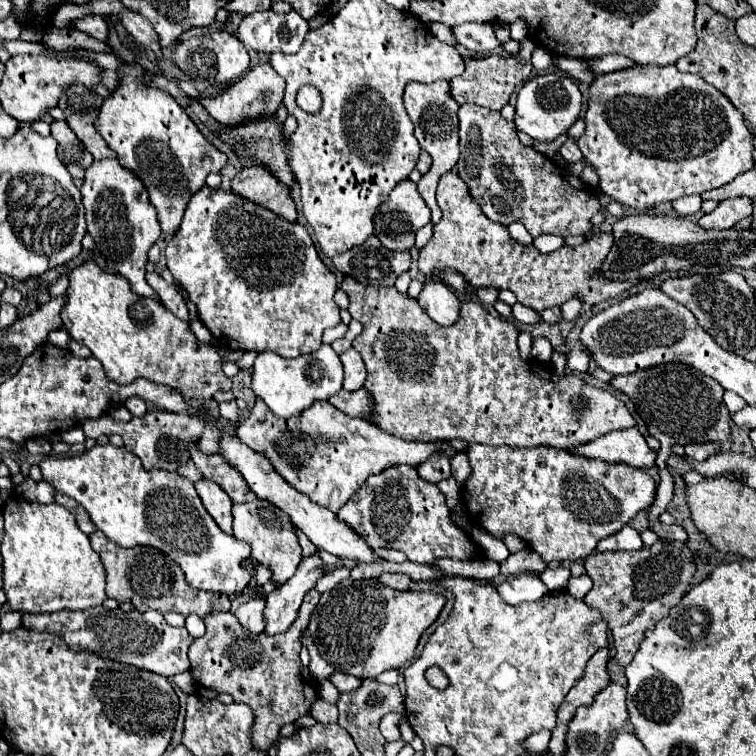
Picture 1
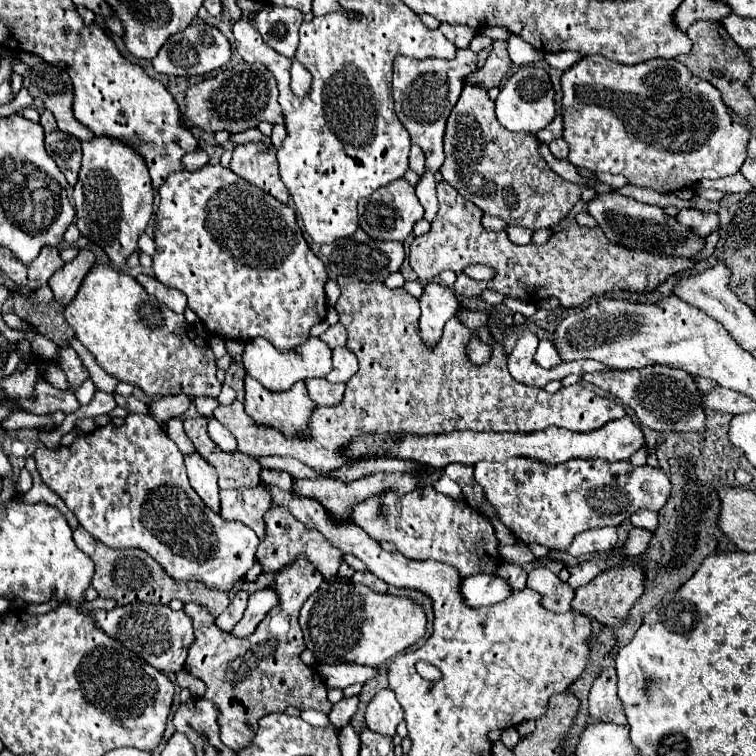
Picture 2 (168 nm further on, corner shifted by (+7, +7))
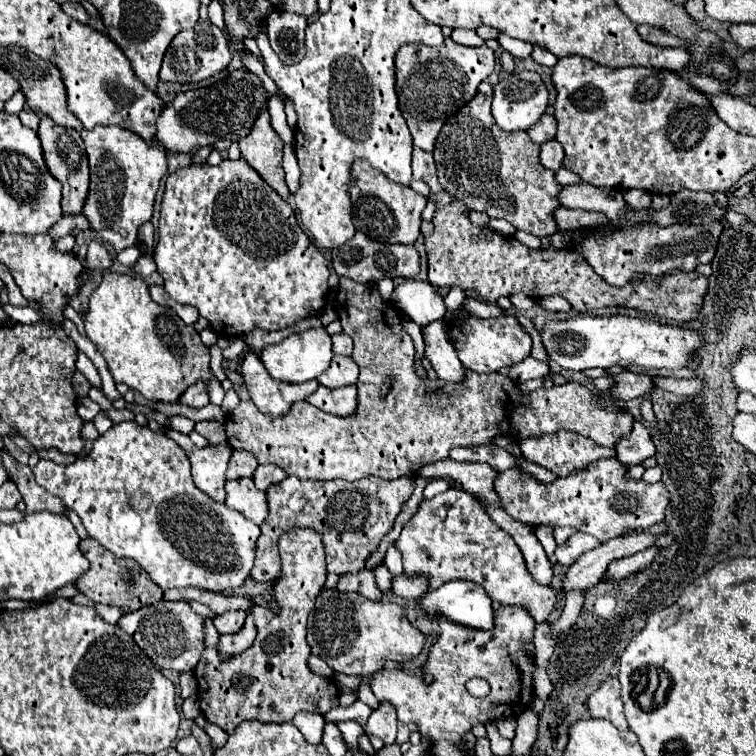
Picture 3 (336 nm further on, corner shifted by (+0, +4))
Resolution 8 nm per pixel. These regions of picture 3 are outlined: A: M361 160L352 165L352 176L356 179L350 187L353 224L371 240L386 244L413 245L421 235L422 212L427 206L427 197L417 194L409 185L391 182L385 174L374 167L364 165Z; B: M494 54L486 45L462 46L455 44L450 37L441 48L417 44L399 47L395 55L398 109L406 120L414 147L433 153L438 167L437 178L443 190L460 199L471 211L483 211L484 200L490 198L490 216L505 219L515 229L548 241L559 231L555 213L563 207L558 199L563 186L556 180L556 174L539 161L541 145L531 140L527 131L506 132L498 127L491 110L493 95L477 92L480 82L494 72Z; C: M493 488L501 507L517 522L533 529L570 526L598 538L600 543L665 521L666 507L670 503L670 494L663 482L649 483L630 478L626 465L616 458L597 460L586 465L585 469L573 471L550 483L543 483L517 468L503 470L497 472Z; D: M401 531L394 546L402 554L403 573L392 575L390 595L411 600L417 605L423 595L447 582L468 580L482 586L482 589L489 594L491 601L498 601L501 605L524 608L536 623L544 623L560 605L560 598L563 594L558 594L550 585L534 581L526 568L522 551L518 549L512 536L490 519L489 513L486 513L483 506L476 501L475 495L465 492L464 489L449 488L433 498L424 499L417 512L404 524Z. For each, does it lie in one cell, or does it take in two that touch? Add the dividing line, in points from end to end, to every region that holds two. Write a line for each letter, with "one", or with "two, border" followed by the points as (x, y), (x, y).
A: one
B: two, border (476, 91), (441, 126), (435, 140), (433, 153)
C: one
D: two, border (403, 573), (424, 575), (429, 590)

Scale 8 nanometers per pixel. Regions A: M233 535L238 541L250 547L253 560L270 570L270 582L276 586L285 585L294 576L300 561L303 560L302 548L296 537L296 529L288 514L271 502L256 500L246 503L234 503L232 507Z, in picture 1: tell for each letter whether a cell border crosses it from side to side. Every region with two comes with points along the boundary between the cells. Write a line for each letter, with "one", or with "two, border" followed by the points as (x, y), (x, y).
A: one

